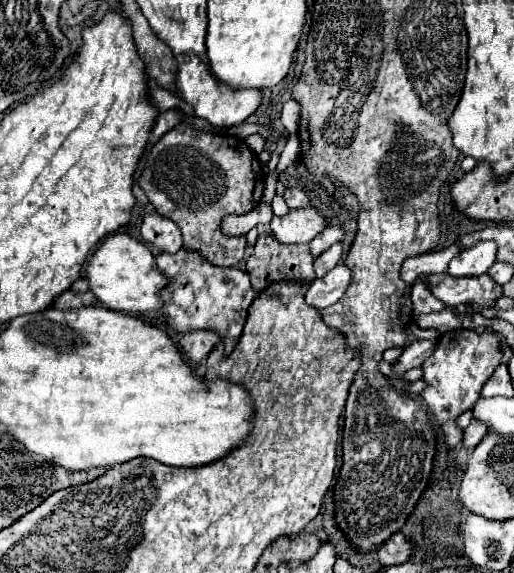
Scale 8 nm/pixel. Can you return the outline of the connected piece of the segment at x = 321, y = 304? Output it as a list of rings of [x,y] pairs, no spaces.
[[[344,263],[336,265],[328,275],[312,281],[312,287],[306,293],[306,303],[316,309],[326,309],[334,305],[344,295],[346,287],[350,285],[350,279],[352,271]]]

